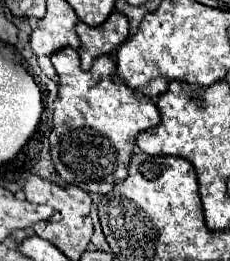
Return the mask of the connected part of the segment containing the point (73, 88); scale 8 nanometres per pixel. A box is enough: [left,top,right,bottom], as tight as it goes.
[49,47,161,185]

